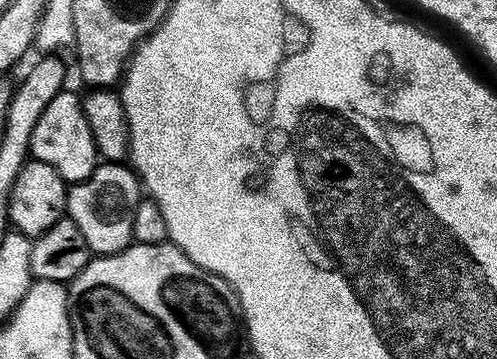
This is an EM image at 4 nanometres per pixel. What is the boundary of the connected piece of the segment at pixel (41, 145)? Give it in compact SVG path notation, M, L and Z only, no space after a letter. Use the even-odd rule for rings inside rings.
M65 89L58 93L58 97L54 97L54 101L50 101L50 105L46 105L42 117L38 117L38 125L34 125L30 155L32 159L46 165L54 165L54 169L58 169L58 173L69 185L81 183L90 177L98 165L98 156L79 94L76 96L71 89Z

